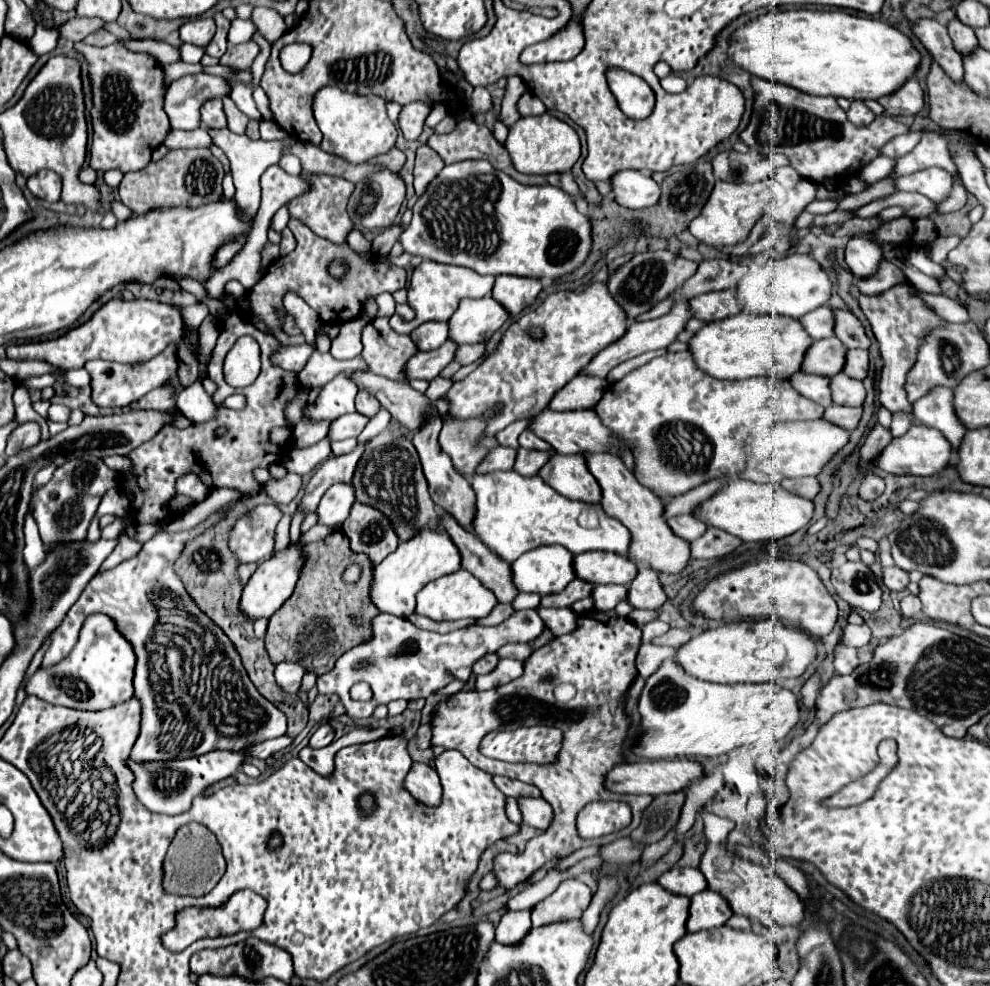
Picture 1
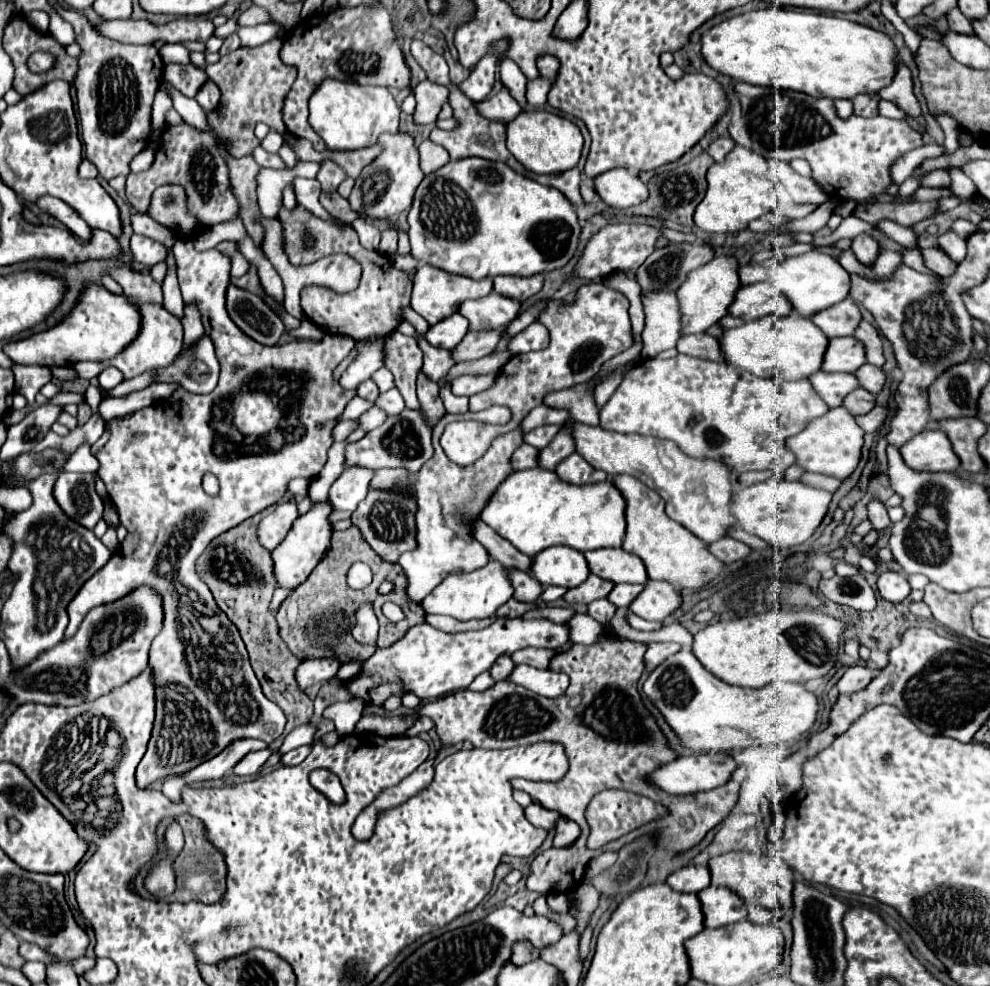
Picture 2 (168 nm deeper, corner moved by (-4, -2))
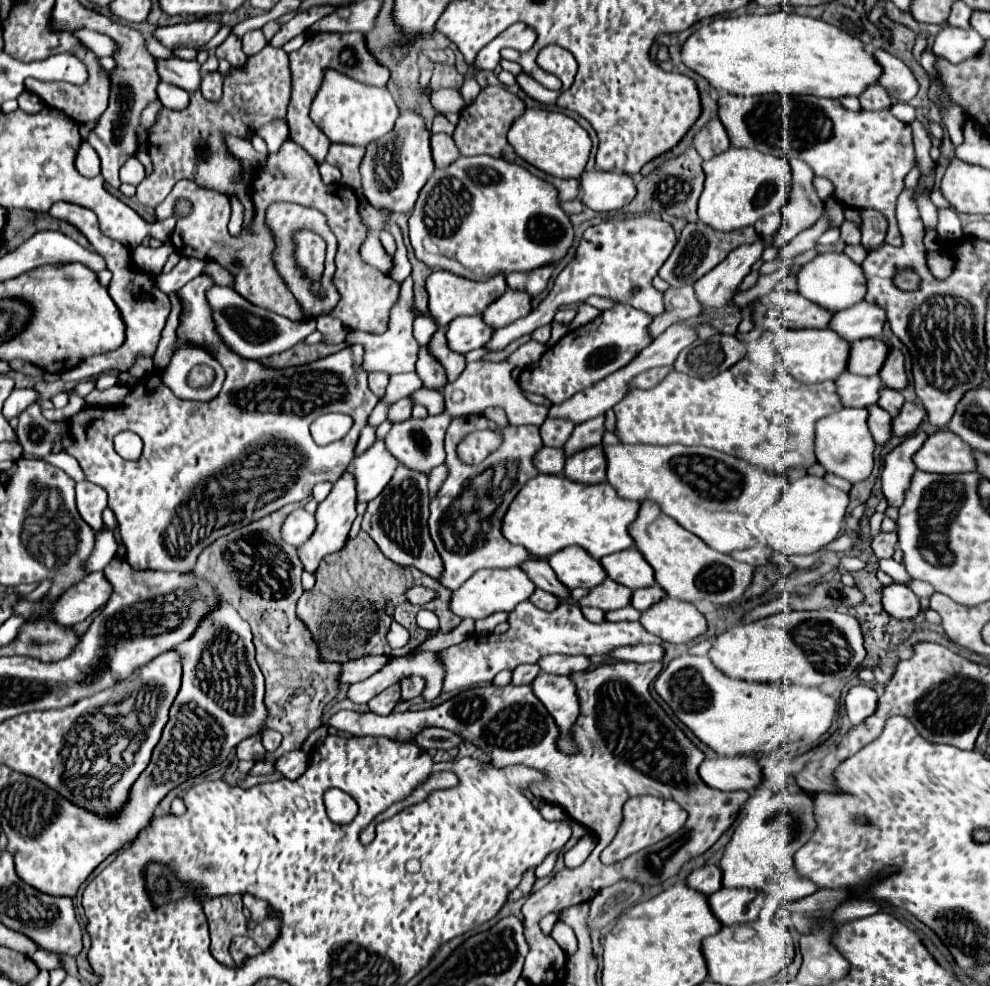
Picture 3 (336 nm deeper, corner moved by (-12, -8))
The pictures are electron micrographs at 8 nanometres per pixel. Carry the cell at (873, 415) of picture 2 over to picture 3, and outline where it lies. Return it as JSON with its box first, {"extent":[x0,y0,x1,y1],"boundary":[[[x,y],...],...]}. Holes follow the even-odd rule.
{"extent":[891,402,925,436],"boundary":[[[905,402],[903,408],[899,410],[899,414],[893,416],[893,420],[891,420],[891,432],[893,432],[893,436],[907,436],[923,420],[925,420],[925,408],[923,408],[923,404]]]}

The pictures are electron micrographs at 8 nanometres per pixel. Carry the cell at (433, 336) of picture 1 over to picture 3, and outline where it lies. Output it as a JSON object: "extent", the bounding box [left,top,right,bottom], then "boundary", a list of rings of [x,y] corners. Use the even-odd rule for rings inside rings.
{"extent":[447,316,493,354],"boundary":[[[459,316],[453,320],[447,330],[447,346],[453,352],[467,354],[469,350],[481,348],[491,338],[493,328],[481,320],[481,316]]]}

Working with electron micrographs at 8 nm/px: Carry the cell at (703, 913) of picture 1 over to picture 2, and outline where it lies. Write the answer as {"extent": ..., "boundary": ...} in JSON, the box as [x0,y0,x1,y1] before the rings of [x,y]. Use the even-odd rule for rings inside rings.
{"extent":[697,886,747,928],"boundary":[[[707,886],[697,896],[703,904],[707,928],[719,928],[719,926],[735,924],[735,922],[747,918],[745,902],[735,892],[731,892],[729,888]]]}

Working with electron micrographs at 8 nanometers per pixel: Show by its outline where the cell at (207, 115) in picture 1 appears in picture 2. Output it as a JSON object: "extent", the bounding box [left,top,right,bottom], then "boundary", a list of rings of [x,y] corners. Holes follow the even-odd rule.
{"extent":[195,80,221,112],"boundary":[[[207,80],[207,82],[203,84],[203,88],[199,88],[199,94],[195,96],[195,100],[199,102],[199,106],[201,106],[205,112],[215,110],[215,108],[219,106],[219,98],[221,98],[221,94],[219,94],[219,88],[215,86],[213,80]]]}

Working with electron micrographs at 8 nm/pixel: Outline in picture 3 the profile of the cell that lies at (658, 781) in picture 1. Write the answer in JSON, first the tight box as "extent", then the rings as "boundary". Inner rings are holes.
{"extent":[699,756,761,792],"boundary":[[[723,756],[703,760],[699,766],[701,780],[715,790],[733,792],[757,788],[761,784],[761,768],[751,756]]]}

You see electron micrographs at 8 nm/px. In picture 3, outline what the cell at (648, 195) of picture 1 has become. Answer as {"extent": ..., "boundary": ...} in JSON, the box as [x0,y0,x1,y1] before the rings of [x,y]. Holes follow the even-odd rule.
{"extent":[581,172,637,212],"boundary":[[[583,172],[581,200],[587,208],[597,212],[621,210],[637,196],[637,186],[627,174],[615,172]]]}

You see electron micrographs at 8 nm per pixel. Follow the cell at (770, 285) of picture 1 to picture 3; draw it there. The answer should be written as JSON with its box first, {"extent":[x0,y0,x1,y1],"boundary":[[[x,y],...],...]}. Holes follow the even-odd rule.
{"extent":[797,252,867,312],"boundary":[[[837,252],[819,254],[811,262],[801,266],[801,270],[797,272],[797,290],[801,296],[805,296],[807,300],[815,302],[817,306],[821,306],[829,312],[839,312],[839,310],[845,310],[845,308],[861,302],[867,292],[861,266],[855,264],[849,256],[837,254]]]}

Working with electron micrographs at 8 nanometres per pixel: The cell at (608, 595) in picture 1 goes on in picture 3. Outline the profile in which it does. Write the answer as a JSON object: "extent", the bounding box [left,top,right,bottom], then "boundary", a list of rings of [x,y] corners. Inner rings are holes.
{"extent":[631,586,663,610],"boundary":[[[649,586],[649,588],[639,588],[639,590],[633,590],[633,596],[631,596],[631,606],[637,608],[637,610],[647,610],[649,606],[653,606],[655,602],[659,602],[663,598],[663,590],[659,586]]]}

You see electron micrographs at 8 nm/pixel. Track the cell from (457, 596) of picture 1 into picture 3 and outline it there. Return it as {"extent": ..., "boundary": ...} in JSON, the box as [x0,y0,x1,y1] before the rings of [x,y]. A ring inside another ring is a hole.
{"extent":[449,568,535,620],"boundary":[[[505,568],[505,570],[477,570],[467,582],[463,582],[461,588],[457,588],[451,594],[449,610],[459,618],[471,618],[481,620],[487,618],[493,612],[511,612],[519,602],[527,600],[531,592],[535,590],[535,584],[527,578],[527,574],[521,568]]]}

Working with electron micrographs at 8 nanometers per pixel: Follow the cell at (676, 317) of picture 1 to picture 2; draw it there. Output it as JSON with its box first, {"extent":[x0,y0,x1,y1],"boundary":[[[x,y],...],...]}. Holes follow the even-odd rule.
{"extent":[677,256,741,334],"boundary":[[[715,256],[711,262],[695,268],[687,276],[687,280],[677,290],[677,298],[679,298],[679,306],[681,306],[681,314],[683,314],[683,318],[681,318],[683,334],[705,332],[709,326],[717,324],[723,316],[729,314],[729,306],[735,300],[735,292],[741,286],[737,268],[739,268],[739,264],[733,256]]]}

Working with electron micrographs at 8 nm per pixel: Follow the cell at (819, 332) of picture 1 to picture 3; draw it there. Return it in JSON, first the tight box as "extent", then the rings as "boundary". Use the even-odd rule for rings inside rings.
{"extent":[829,302,885,342],"boundary":[[[859,302],[847,310],[835,312],[829,328],[837,332],[843,340],[855,342],[861,338],[881,338],[885,322],[885,312],[881,308],[875,308],[875,304]]]}

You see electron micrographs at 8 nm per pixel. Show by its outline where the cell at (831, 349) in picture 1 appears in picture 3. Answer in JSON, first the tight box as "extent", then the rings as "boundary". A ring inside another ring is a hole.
{"extent":[847,338,887,376],"boundary":[[[863,338],[851,344],[847,372],[859,376],[875,376],[887,356],[887,344],[879,338]]]}

